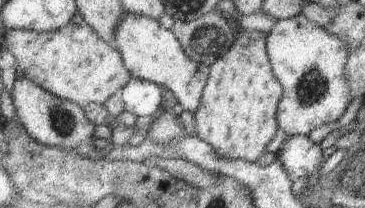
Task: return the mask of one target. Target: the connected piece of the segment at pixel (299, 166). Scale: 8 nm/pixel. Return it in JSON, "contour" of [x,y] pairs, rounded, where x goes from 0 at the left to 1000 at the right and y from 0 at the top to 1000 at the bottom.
{"contour":[[[784,649],[756,745],[800,870],[841,856],[882,784],[882,707],[844,668],[844,654]]]}

